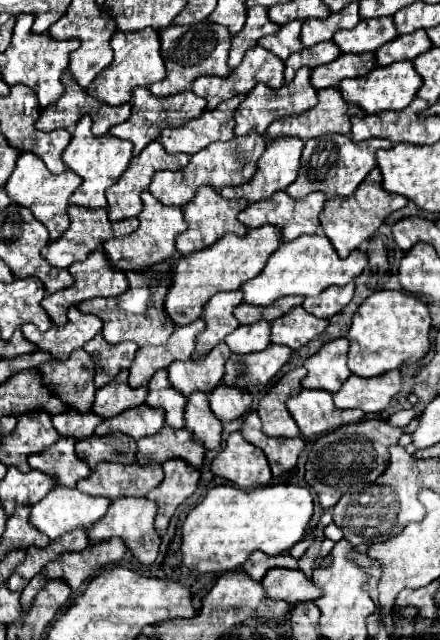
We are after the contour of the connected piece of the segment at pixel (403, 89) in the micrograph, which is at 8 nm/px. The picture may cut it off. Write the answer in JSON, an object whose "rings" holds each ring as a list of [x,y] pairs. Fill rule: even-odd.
{"rings":[[[394,62],[394,64],[384,66],[384,68],[372,68],[362,78],[356,78],[356,80],[350,78],[350,80],[342,80],[342,84],[338,84],[342,98],[350,104],[360,106],[366,114],[406,108],[412,102],[412,98],[416,96],[420,86],[422,86],[422,78],[414,72],[412,62]]]}

